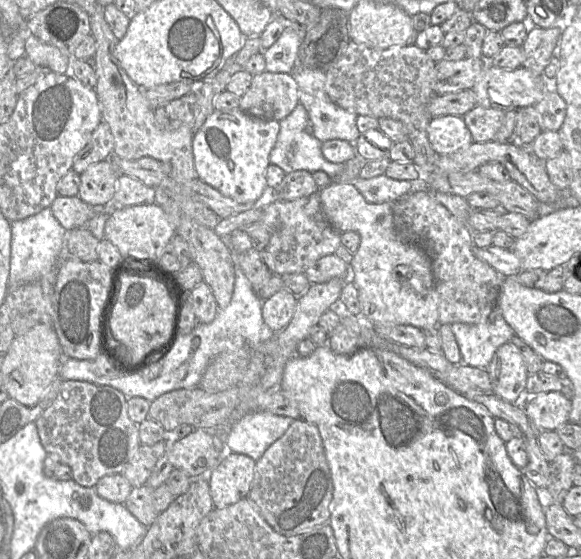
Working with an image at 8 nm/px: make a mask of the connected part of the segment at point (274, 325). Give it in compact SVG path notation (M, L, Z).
M282 289L262 302L262 317L267 327L274 333L280 332L291 321L297 305L297 296Z

